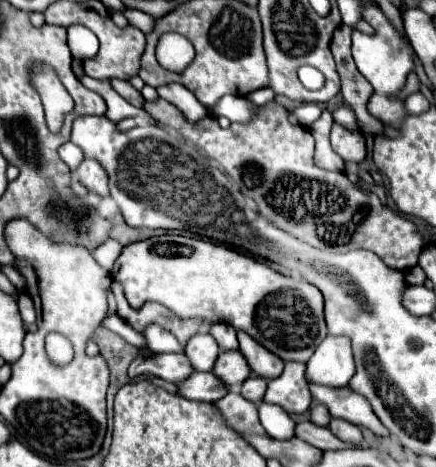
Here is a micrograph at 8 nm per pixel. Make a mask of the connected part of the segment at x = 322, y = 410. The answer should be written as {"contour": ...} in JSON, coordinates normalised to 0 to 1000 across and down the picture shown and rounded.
{"contour":[[[741,867],[718,872],[718,876],[713,876],[713,901],[718,901],[722,910],[755,910],[759,889],[755,889],[750,872],[741,872]]]}

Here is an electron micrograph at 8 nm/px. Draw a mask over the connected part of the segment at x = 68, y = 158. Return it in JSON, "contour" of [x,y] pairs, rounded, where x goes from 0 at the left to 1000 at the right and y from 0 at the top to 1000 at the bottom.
{"contour":[[[154,302],[154,306],[144,306],[144,310],[135,315],[135,336],[158,353],[158,362],[172,362],[172,358],[190,345],[186,319],[181,319],[177,310],[167,310],[163,302]]]}

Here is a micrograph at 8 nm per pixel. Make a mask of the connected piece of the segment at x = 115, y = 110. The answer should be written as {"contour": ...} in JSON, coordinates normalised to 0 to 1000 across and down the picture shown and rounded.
{"contour":[[[200,161],[181,165],[181,173],[186,173],[200,191],[222,195],[222,199],[241,212],[241,221],[245,221],[245,242],[241,242],[241,251],[250,251],[250,259],[268,263],[268,259],[278,259],[278,255],[287,255],[287,251],[317,251],[323,259],[323,268],[362,266],[326,231],[305,229],[305,225],[296,225],[282,208],[273,208],[273,203],[255,191],[250,173],[222,173],[222,169],[209,169],[209,165],[200,165]]]}

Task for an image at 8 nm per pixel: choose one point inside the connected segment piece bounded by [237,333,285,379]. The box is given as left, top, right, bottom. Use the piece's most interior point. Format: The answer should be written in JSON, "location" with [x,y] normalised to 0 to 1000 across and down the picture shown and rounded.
{"location":[601,777]}

